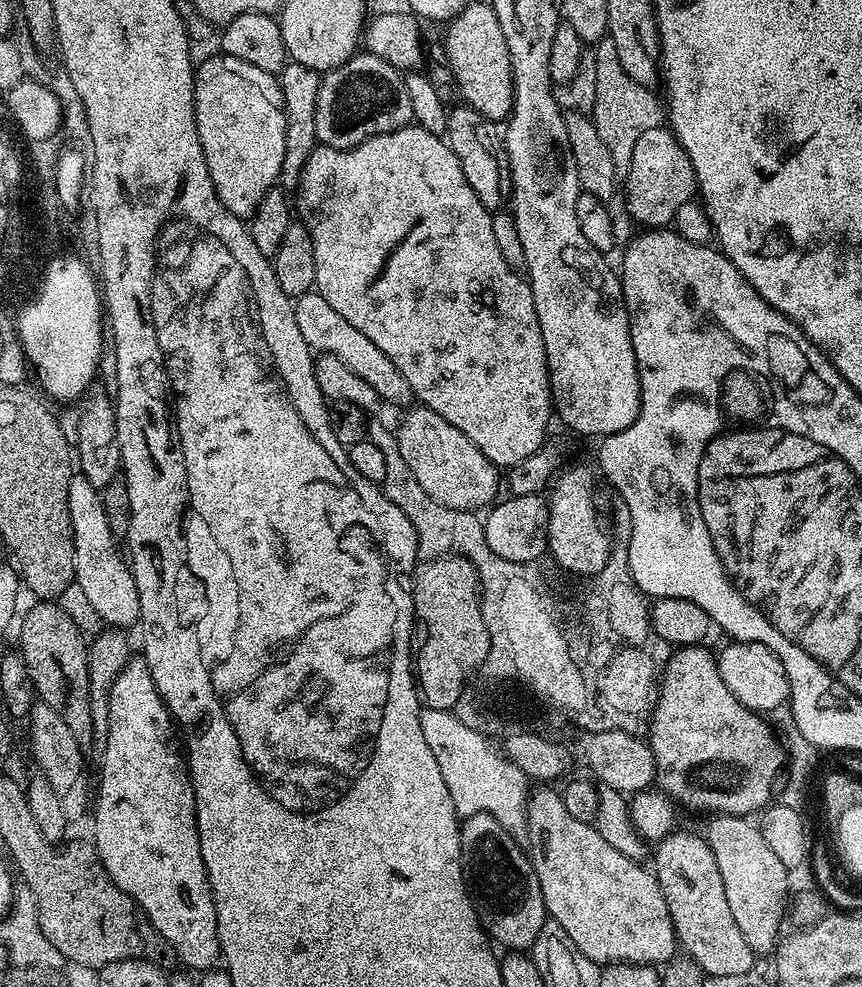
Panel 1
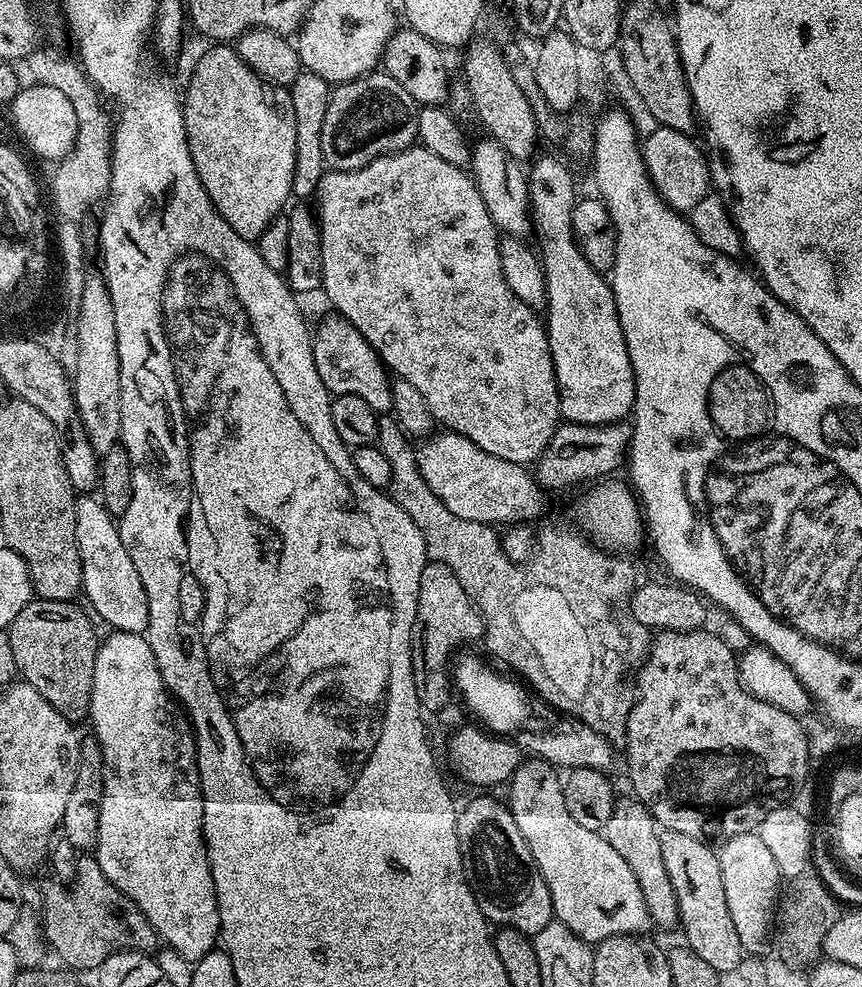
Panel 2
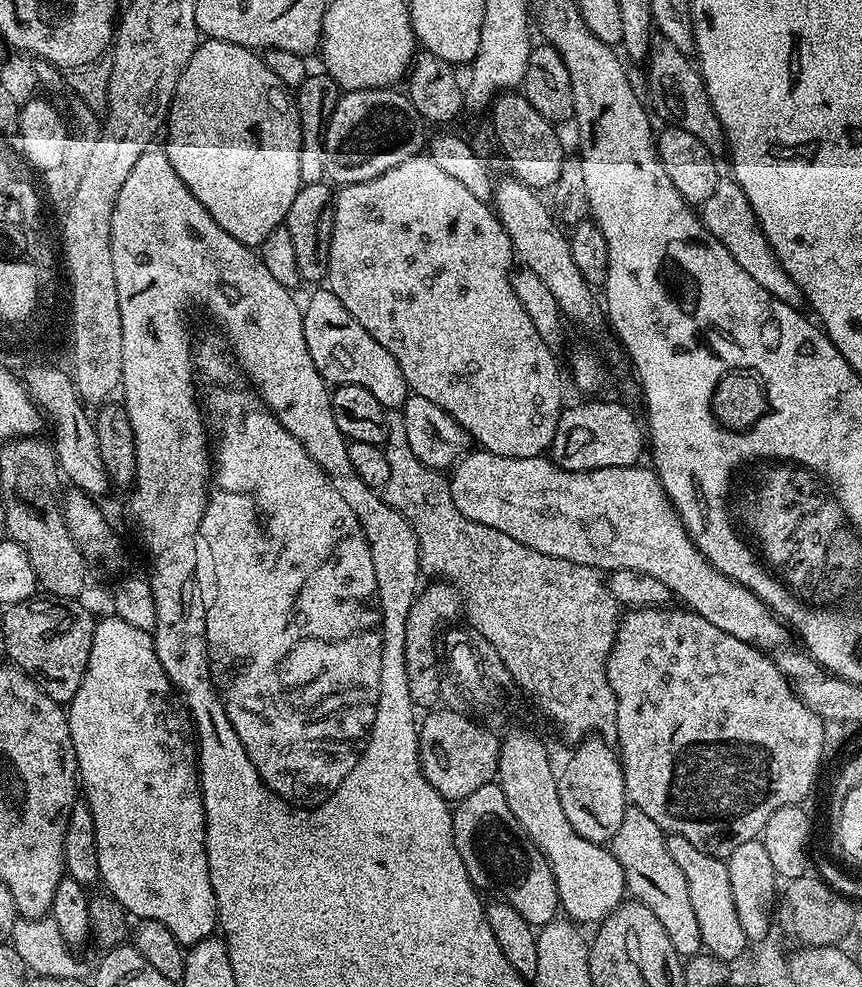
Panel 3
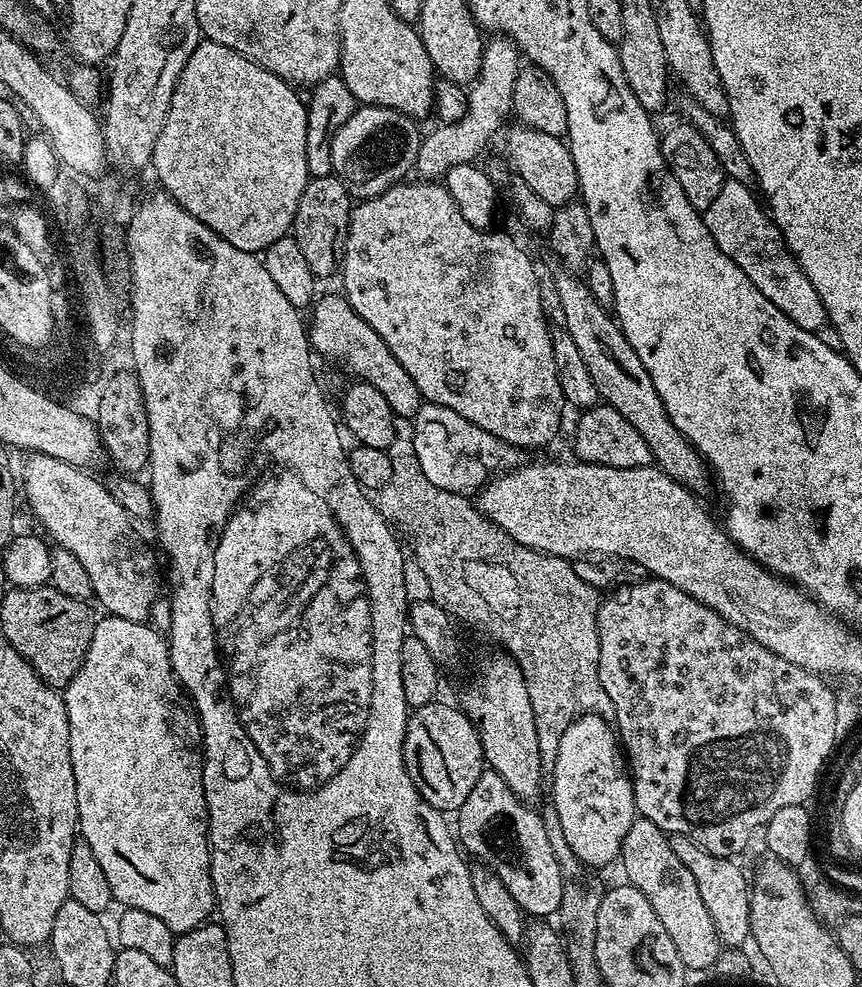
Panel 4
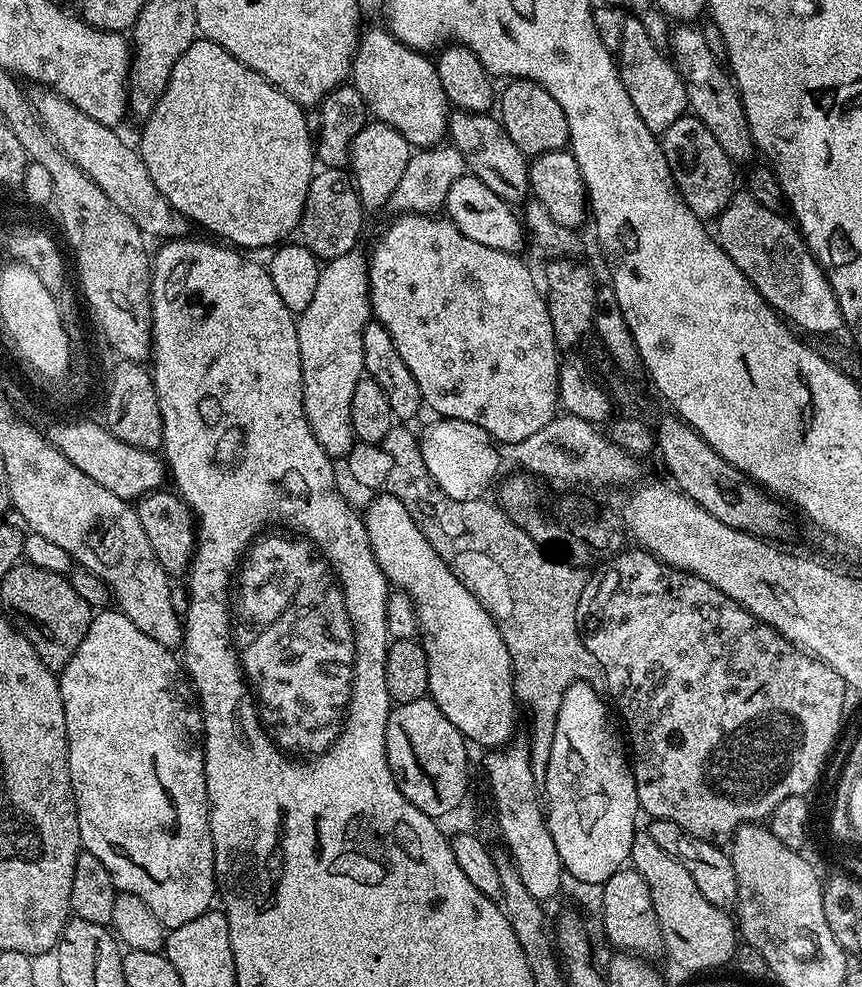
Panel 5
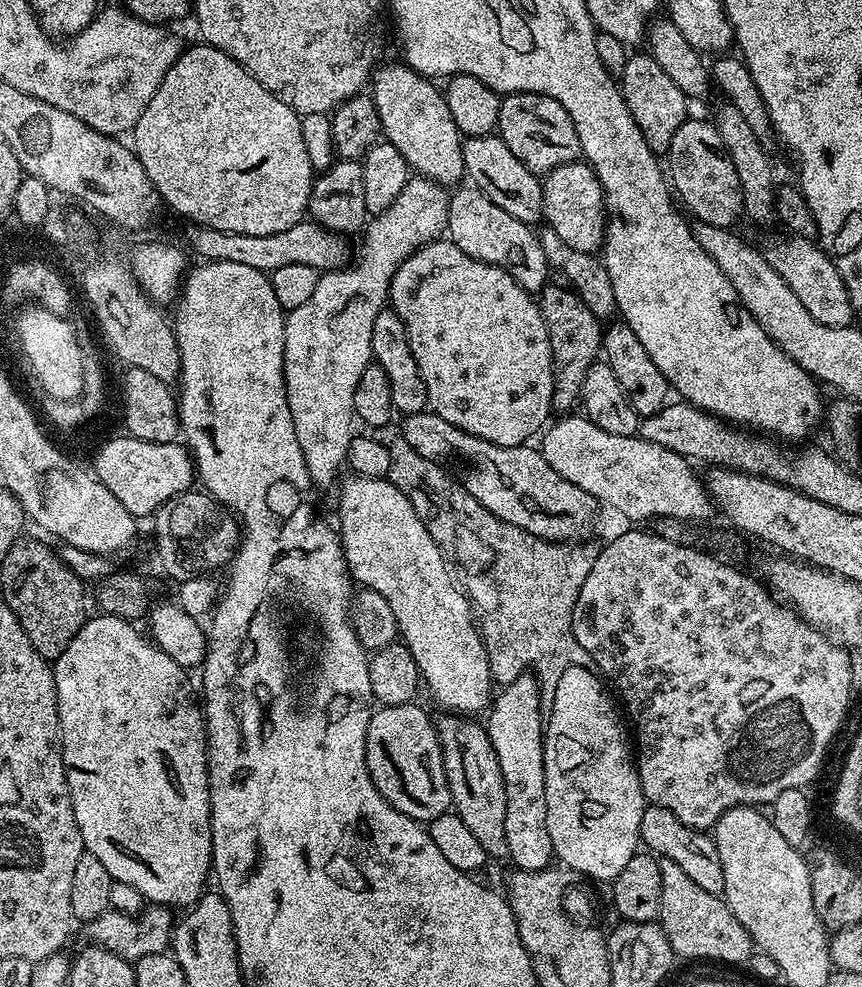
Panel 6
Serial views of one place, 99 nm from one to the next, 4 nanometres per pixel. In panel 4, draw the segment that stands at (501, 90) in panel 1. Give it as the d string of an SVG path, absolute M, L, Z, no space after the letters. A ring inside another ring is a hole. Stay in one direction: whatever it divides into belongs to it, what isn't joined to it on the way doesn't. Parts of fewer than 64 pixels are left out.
M519 122L513 123L508 132L508 154L506 160L515 168L516 173L531 186L534 194L546 198L555 210L563 204L571 204L577 199L580 183L574 166L574 158L570 154L567 143L561 137L542 134L542 130L534 130Z

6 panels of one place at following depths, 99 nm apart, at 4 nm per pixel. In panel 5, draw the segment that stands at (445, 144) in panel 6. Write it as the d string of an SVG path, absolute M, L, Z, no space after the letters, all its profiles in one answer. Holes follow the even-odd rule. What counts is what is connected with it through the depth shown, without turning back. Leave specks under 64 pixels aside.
M387 27L363 33L352 60L350 83L362 94L367 111L379 123L394 126L417 149L433 147L445 139L450 105L438 79L435 63L425 53L398 42Z

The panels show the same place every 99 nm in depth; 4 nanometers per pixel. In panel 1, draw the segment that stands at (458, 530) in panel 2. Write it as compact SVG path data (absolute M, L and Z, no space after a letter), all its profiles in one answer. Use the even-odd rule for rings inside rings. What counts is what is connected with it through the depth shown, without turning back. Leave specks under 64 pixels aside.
M376 418L369 419L368 439L386 454L386 478L382 485L382 491L394 506L398 506L410 518L410 522L416 531L416 551L424 560L434 560L437 556L465 556L469 562L477 568L483 567L486 558L492 556L490 546L486 542L484 533L484 520L475 511L463 512L450 506L442 506L422 486L418 486L418 478L410 474L410 466L406 466L406 458L398 450L396 433L390 427L387 428L382 421Z

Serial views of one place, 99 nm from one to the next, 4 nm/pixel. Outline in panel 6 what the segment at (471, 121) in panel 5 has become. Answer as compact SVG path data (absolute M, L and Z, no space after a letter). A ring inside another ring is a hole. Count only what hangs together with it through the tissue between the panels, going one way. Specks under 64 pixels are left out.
M498 134L467 137L464 140L462 158L467 179L484 192L486 198L494 202L494 206L506 210L506 214L529 226L539 225L544 220L544 185L541 177L518 162L518 157L510 151L506 142L502 142Z

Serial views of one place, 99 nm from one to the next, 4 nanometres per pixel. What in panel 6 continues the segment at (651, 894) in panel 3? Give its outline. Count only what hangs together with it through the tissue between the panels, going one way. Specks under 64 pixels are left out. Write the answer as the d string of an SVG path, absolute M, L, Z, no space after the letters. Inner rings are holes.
M660 860L662 870L662 906L658 923L663 928L677 957L688 960L721 960L724 964L743 965L754 951L752 935L734 918L720 896L710 894L690 882L677 864Z

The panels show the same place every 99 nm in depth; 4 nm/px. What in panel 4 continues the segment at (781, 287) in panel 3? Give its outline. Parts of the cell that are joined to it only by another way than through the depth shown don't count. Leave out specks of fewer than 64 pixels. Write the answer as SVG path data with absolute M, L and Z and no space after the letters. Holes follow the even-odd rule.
M725 179L722 190L718 190L718 198L703 209L706 230L714 234L714 242L718 242L718 250L726 254L738 266L742 266L742 274L790 318L802 330L819 333L820 327L828 324L826 306L822 306L822 298L818 298L818 290L814 290L814 282L806 278L802 266L792 257L780 227L766 211L765 205L758 199L757 193L749 185Z

